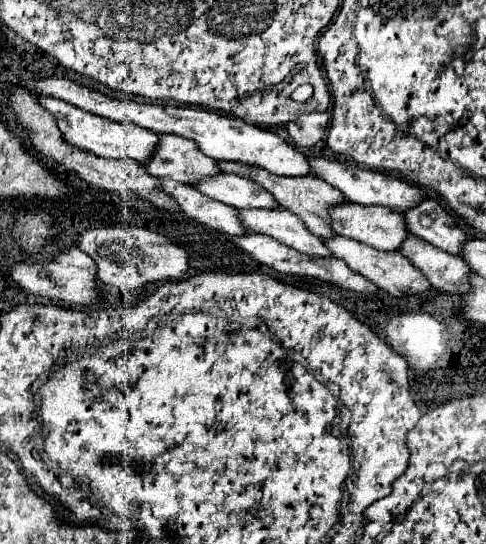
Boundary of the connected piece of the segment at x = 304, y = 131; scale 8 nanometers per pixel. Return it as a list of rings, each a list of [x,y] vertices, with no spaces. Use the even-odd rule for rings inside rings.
[[[310,112],[310,114],[302,114],[300,118],[296,118],[294,122],[288,122],[288,134],[292,136],[292,140],[302,146],[302,148],[310,148],[314,144],[318,144],[328,128],[328,114],[320,114],[320,112]]]

